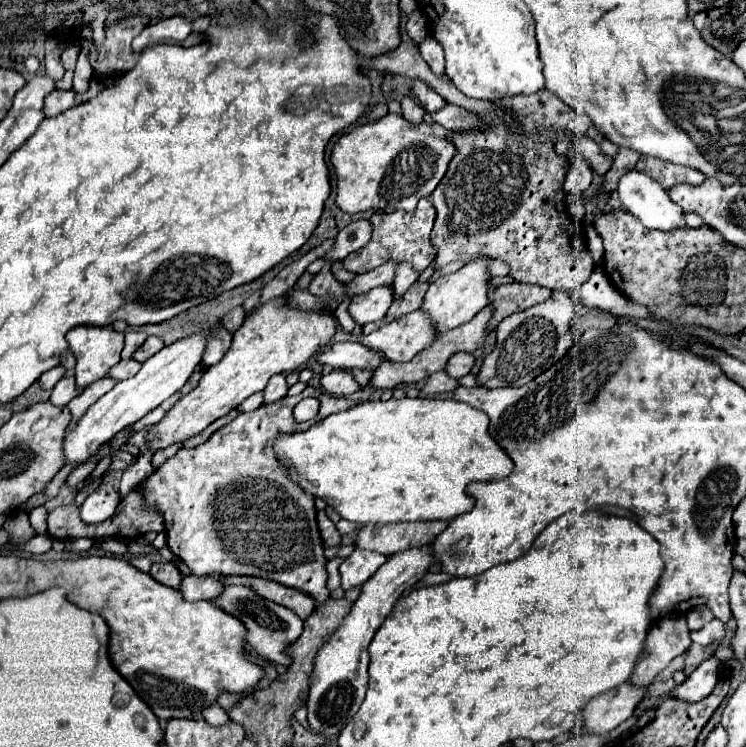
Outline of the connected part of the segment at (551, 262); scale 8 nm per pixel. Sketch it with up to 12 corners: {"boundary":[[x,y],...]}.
{"boundary":[[556,94],[504,98],[454,132],[430,196],[436,270],[476,256],[514,280],[594,272],[566,206]]}

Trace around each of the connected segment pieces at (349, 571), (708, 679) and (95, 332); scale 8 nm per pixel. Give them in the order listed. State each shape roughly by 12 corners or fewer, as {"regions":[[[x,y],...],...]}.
{"regions":[[[354,550],[342,564],[342,590],[366,582],[386,558]],[[716,656],[704,660],[668,698],[688,704],[714,690],[720,676]],[[76,326],[66,342],[76,386],[86,388],[120,362],[124,334]]]}

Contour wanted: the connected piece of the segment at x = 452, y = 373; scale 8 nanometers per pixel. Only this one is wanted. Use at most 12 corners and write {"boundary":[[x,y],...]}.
{"boundary":[[458,352],[448,360],[444,372],[462,378],[472,370],[474,356]]}

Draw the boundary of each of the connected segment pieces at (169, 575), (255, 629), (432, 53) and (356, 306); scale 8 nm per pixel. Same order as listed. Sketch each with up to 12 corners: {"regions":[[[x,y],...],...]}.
{"regions":[[[152,564],[148,574],[164,586],[180,588],[174,564]],[[224,586],[212,598],[242,620],[244,640],[270,662],[300,636],[292,610],[252,588]],[[432,36],[420,44],[422,58],[436,76],[444,72],[444,50]],[[372,288],[352,298],[348,314],[356,324],[382,320],[392,290]]]}

